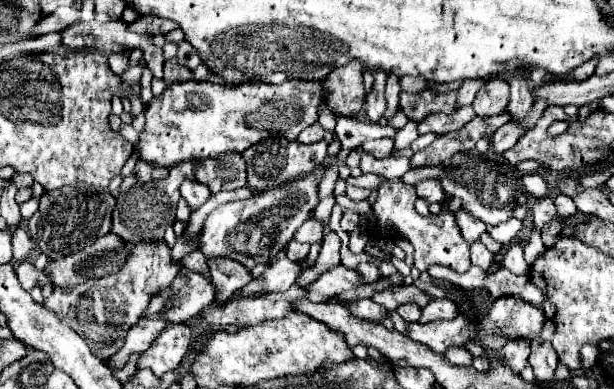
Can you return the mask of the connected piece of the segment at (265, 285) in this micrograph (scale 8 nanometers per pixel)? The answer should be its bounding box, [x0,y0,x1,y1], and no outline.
[240,258,306,296]

